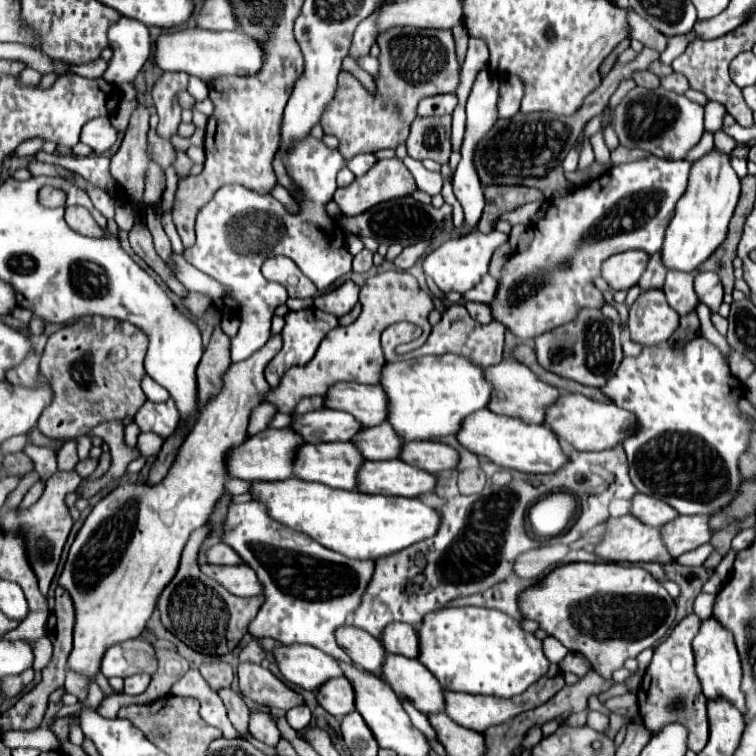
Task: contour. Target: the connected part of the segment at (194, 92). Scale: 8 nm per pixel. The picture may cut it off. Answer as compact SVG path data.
M190 77L190 83L188 83L188 93L196 99L196 101L204 101L208 97L208 89L206 89L206 83L200 81L198 77Z

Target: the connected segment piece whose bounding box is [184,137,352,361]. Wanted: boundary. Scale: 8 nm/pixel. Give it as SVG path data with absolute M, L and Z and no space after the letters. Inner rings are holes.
M314 137L294 141L286 153L280 153L280 159L296 187L292 197L298 203L298 213L290 213L272 195L260 195L242 189L242 185L220 187L210 203L202 205L196 215L196 243L184 249L184 259L226 287L226 297L234 299L238 305L236 315L240 327L230 339L232 361L244 361L266 345L274 309L288 299L282 285L266 281L260 273L260 267L268 257L290 257L318 291L326 291L336 279L352 271L352 255L344 241L346 235L338 221L326 213L326 203L332 201L336 189L336 173L346 159Z

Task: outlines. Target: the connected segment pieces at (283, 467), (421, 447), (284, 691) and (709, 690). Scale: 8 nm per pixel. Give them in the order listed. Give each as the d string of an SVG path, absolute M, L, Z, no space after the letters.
M264 429L258 435L246 437L226 455L226 471L230 477L244 481L282 481L292 477L292 461L302 439L292 429Z
M408 441L402 445L398 457L428 473L450 471L458 465L458 453L452 447L436 441Z
M242 663L238 667L238 681L240 681L240 693L246 699L254 701L256 705L282 711L304 705L300 693L286 687L278 677L274 677L268 669L262 669L260 665Z
M714 617L704 619L698 635L692 641L692 649L694 649L694 659L696 659L696 675L702 683L704 695L708 699L726 697L744 713L746 711L744 709L744 697L742 697L742 691L740 691L742 667L740 667L740 657L738 657L732 633L726 627L722 627L718 619L714 619Z

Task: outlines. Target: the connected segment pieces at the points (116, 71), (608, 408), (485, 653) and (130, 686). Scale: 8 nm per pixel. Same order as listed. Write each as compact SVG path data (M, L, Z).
M120 17L108 27L108 41L114 55L108 61L104 79L116 85L133 82L152 51L146 25L130 17Z
M562 393L552 405L546 407L544 425L552 429L560 443L572 445L576 451L602 451L622 443L628 431L634 429L634 415L618 409L614 403L598 403L584 395Z
M446 607L428 613L418 629L418 661L448 691L514 697L548 671L542 641L520 629L516 619L484 607Z
M140 673L140 675L132 675L124 679L124 693L128 695L140 695L146 691L146 687L150 685L150 675Z

